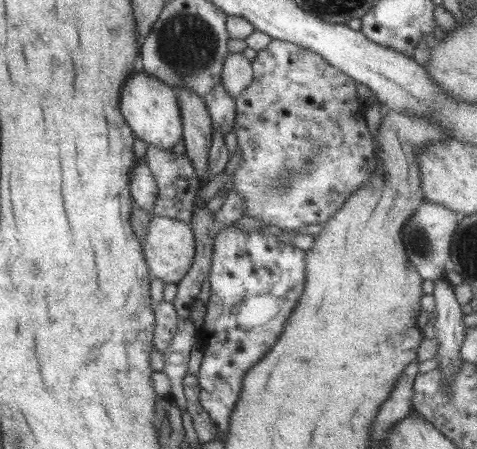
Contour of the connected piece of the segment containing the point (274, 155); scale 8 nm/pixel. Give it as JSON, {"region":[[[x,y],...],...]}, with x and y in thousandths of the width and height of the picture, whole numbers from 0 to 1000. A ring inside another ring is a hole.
{"region":[[[574,85],[568,87],[558,109],[539,116],[526,143],[530,149],[528,187],[495,223],[497,258],[486,292],[499,301],[497,323],[507,332],[507,363],[488,383],[491,405],[484,421],[495,423],[516,443],[514,477],[558,494],[558,506],[579,503],[595,512],[631,517],[646,501],[679,499],[692,492],[711,465],[717,465],[725,445],[748,421],[763,416],[782,399],[790,374],[784,312],[771,281],[767,281],[763,236],[748,214],[746,180],[730,171],[717,156],[694,147],[665,118],[606,91],[587,91]]]}

